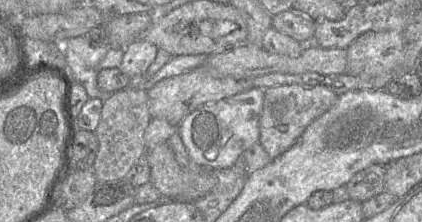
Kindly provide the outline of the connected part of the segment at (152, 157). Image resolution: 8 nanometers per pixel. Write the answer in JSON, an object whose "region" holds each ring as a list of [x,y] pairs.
{"region":[[[167,143],[148,149],[146,158],[151,168],[151,182],[169,199],[194,202],[216,186],[216,168],[201,166],[201,171],[183,171]]]}

